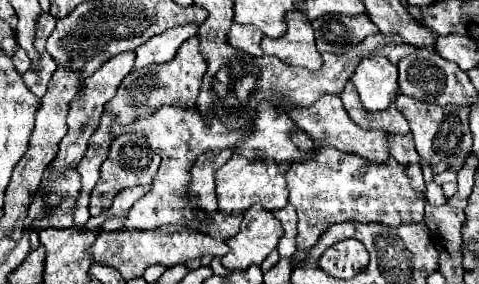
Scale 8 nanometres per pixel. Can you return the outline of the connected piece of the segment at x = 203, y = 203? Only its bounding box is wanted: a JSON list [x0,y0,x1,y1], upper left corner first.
[187,150,231,212]

